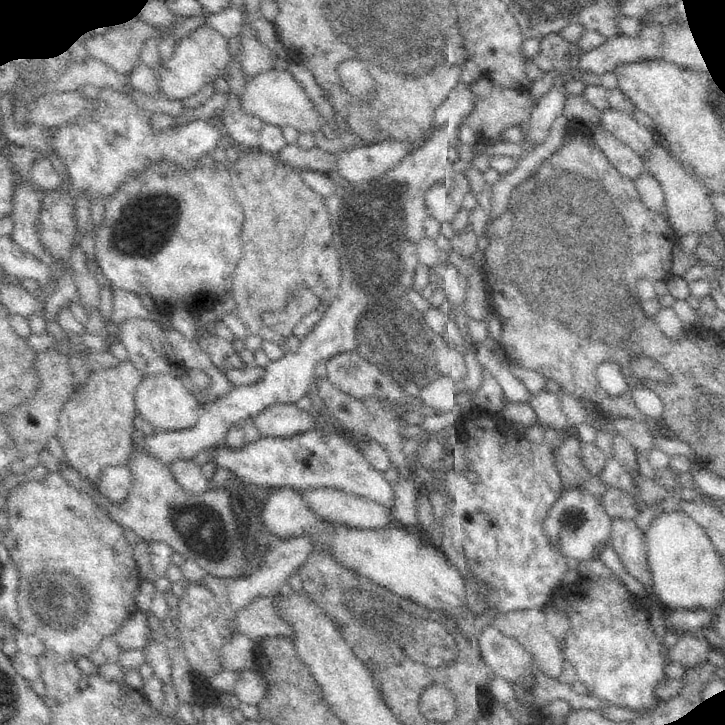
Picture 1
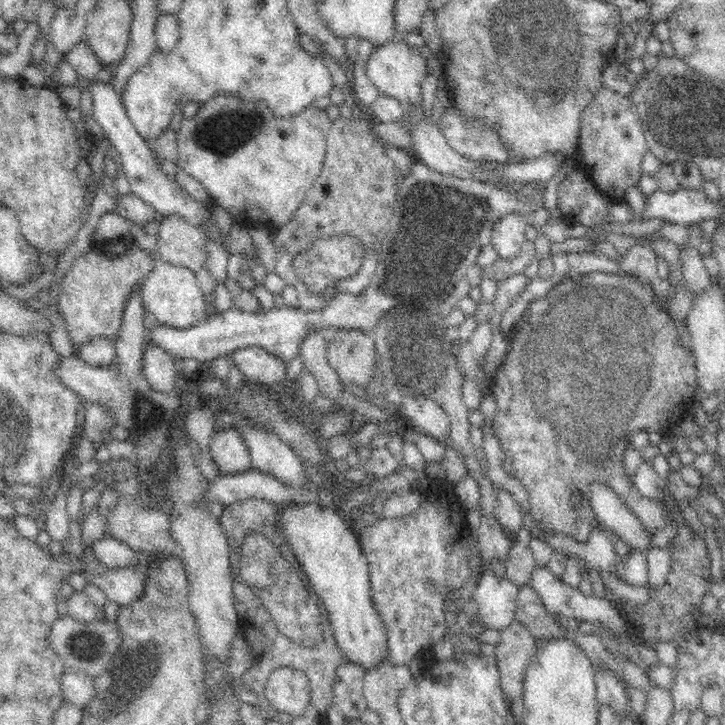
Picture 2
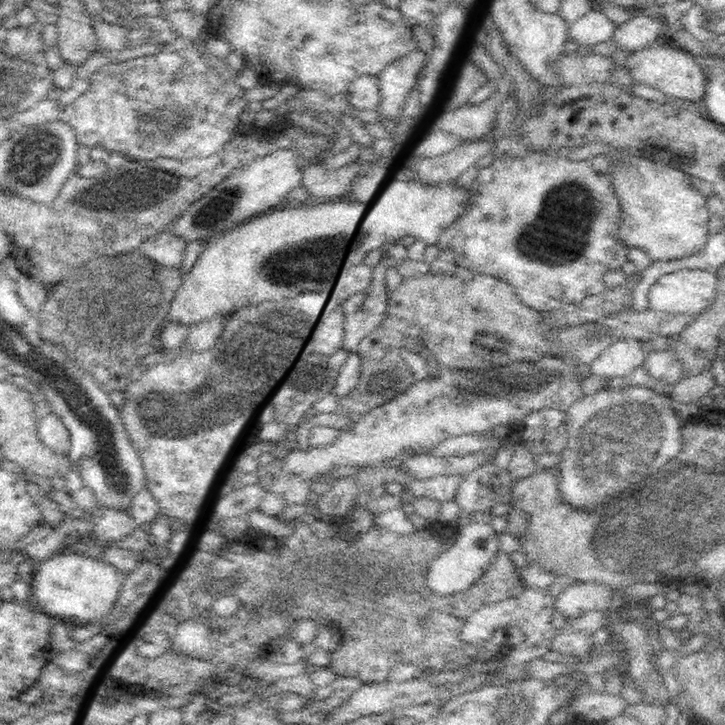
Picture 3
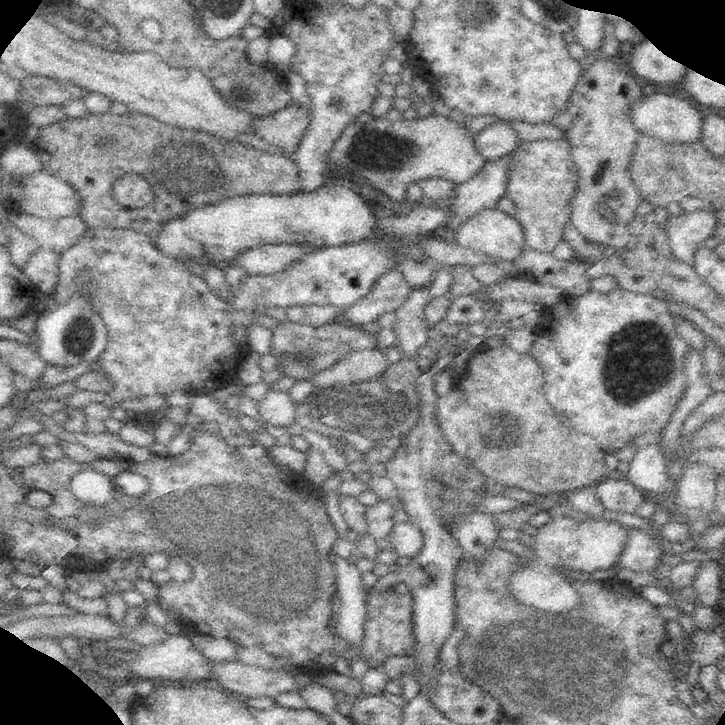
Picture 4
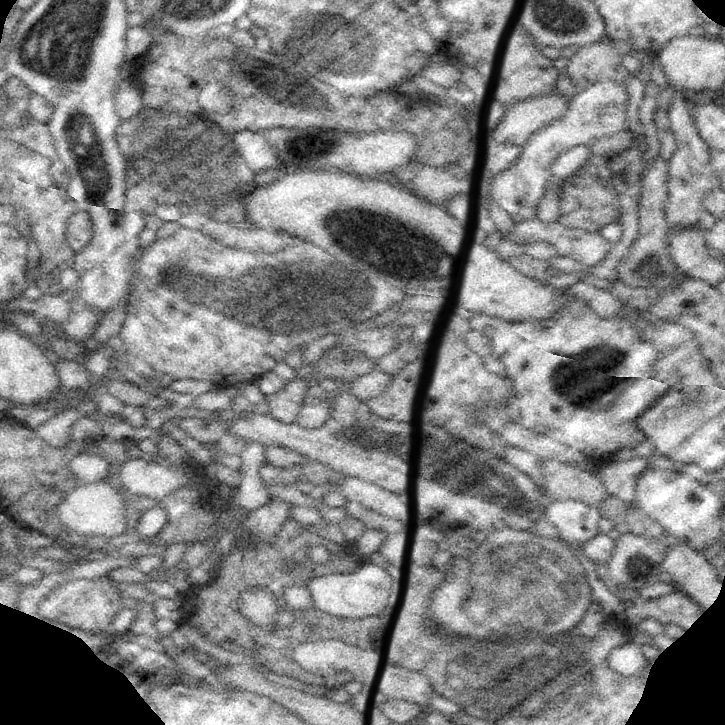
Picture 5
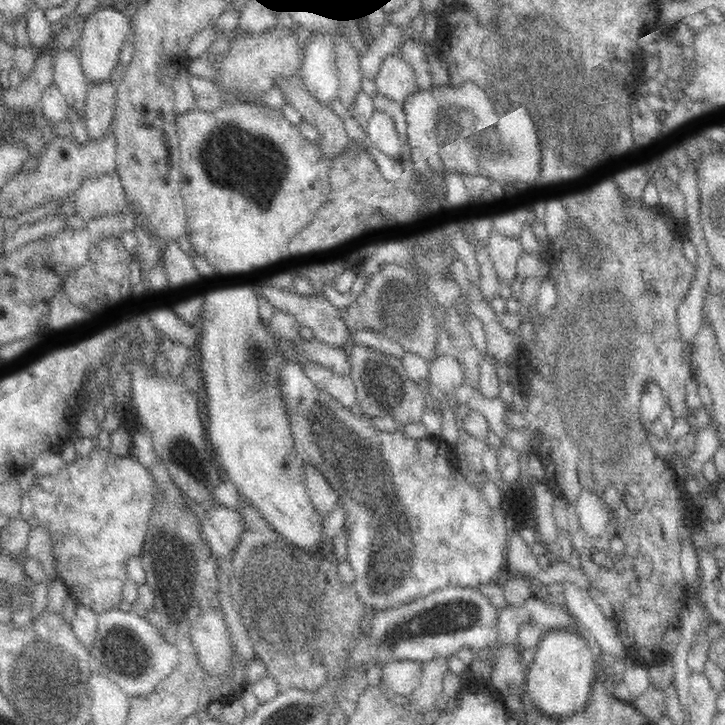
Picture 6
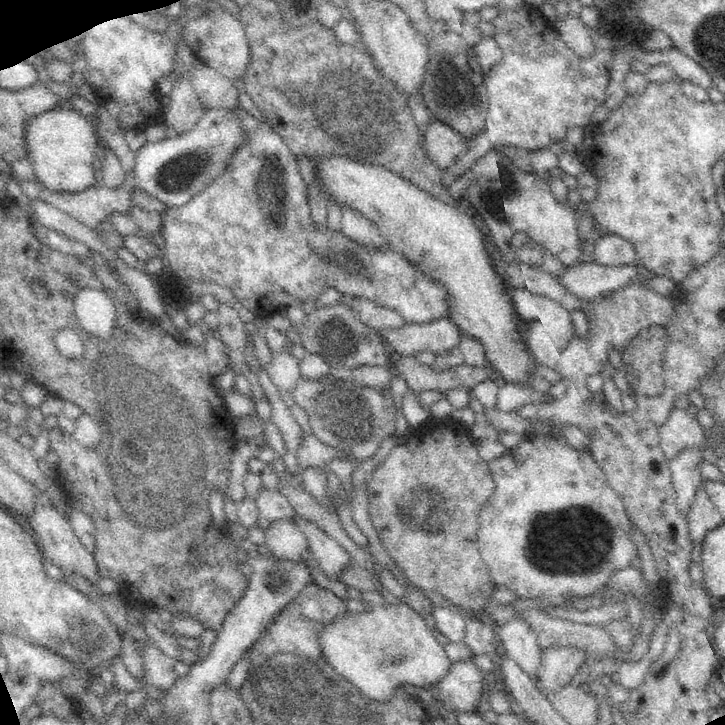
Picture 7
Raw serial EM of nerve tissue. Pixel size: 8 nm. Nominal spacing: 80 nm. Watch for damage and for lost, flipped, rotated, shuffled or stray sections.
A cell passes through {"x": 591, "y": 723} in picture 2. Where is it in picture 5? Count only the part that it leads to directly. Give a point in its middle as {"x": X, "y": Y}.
{"x": 12, "y": 367}

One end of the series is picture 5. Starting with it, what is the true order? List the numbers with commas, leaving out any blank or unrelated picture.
5, 3, 6, 7, 4, 1, 2

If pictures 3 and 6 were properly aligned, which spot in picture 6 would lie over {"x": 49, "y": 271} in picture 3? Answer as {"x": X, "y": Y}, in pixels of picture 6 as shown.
{"x": 245, "y": 662}

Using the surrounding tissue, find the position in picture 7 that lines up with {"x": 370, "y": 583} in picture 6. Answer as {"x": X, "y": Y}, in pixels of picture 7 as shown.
{"x": 275, "y": 159}

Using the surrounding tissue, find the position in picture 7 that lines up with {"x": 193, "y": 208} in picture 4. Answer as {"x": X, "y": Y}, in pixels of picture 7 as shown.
{"x": 340, "y": 152}

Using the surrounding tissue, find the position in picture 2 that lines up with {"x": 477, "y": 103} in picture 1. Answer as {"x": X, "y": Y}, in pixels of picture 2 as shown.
{"x": 573, "y": 193}

